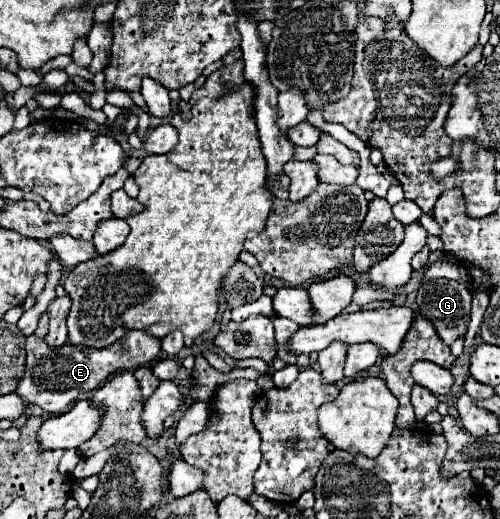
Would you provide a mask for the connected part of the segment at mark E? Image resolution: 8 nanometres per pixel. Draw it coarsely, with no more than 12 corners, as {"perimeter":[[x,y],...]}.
{"perimeter":[[146,331],[88,349],[26,339],[16,395],[64,413],[116,371],[162,355]]}

